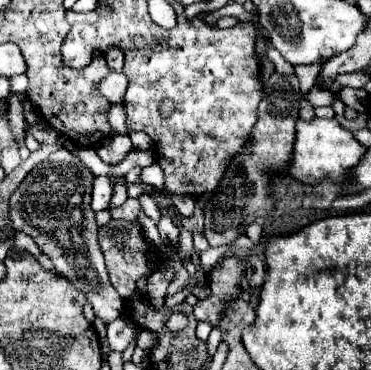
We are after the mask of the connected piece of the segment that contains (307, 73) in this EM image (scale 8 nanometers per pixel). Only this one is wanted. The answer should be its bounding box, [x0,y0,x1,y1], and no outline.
[294,62,324,94]

